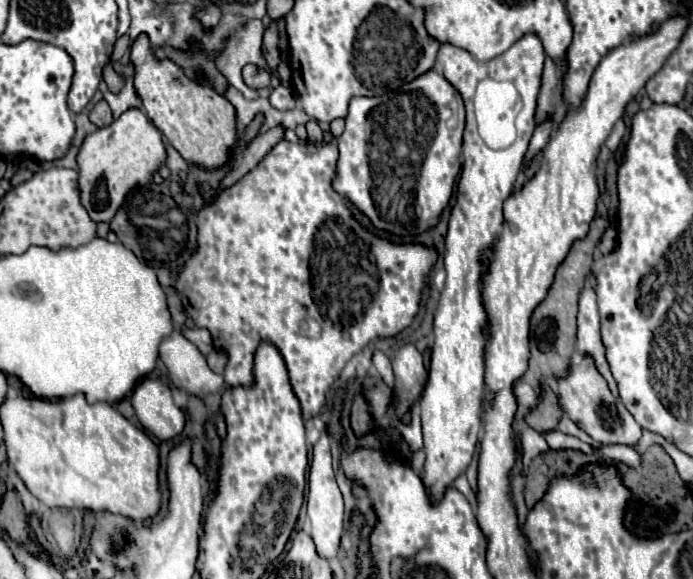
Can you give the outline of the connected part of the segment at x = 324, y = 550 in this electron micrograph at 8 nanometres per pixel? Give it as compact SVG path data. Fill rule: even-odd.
M322 432L320 440L314 446L314 458L310 464L310 480L308 480L308 518L310 518L310 536L316 544L318 556L326 560L334 558L340 546L340 536L344 530L344 500L334 480L332 456L330 456L330 436Z

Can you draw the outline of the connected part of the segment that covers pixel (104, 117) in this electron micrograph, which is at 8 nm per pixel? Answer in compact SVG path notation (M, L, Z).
M100 100L100 102L90 110L90 114L88 114L88 116L90 116L90 122L92 122L92 124L96 124L98 128L112 124L112 112L110 112L110 108L108 108L106 100Z

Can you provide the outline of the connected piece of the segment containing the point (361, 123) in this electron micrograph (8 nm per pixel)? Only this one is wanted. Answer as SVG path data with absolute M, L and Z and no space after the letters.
M428 70L426 74L418 76L414 82L406 84L400 94L396 94L392 100L386 104L386 96L374 96L374 98L352 98L348 106L348 116L346 116L346 128L342 136L338 138L338 164L336 164L336 176L332 178L332 188L336 188L338 194L346 196L364 216L370 218L374 228L384 230L392 236L418 236L430 228L434 228L440 222L440 216L444 208L448 206L452 198L452 188L456 182L456 176L460 172L460 150L462 150L462 132L464 132L464 102L462 96L456 92L456 88L436 70Z

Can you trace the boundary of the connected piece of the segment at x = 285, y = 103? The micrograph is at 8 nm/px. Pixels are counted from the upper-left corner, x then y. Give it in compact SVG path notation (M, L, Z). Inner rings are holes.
M280 84L276 88L272 88L270 92L270 104L278 110L292 110L296 106L296 98L294 98L294 92L292 88Z

